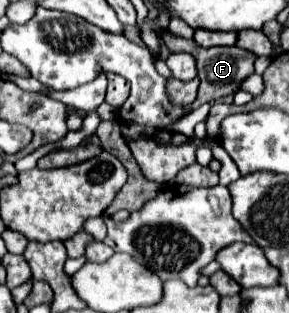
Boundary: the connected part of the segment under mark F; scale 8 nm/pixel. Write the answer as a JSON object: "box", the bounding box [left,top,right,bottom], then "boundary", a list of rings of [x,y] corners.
{"box":[161,31,257,107],"boundary":[[[161,31],[161,39],[163,43],[169,47],[169,51],[185,51],[189,55],[195,57],[195,63],[197,63],[197,77],[199,77],[199,93],[197,93],[197,99],[193,101],[191,107],[199,107],[203,103],[211,103],[211,101],[217,101],[221,97],[227,97],[227,95],[233,95],[239,91],[239,83],[243,79],[247,79],[247,75],[253,75],[253,63],[257,59],[257,55],[251,55],[251,51],[243,51],[239,47],[209,47],[209,49],[203,49],[203,47],[197,47],[191,39],[183,39],[183,37],[177,37],[169,31]]]}

